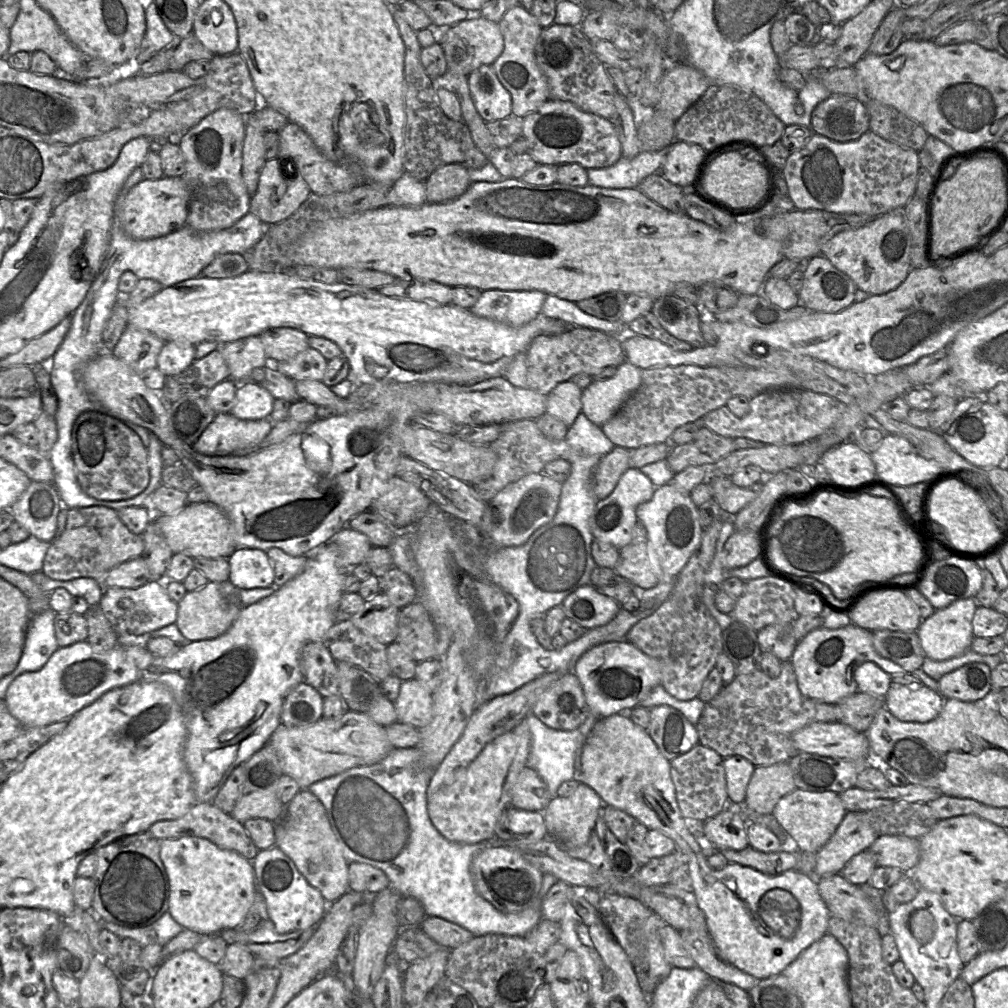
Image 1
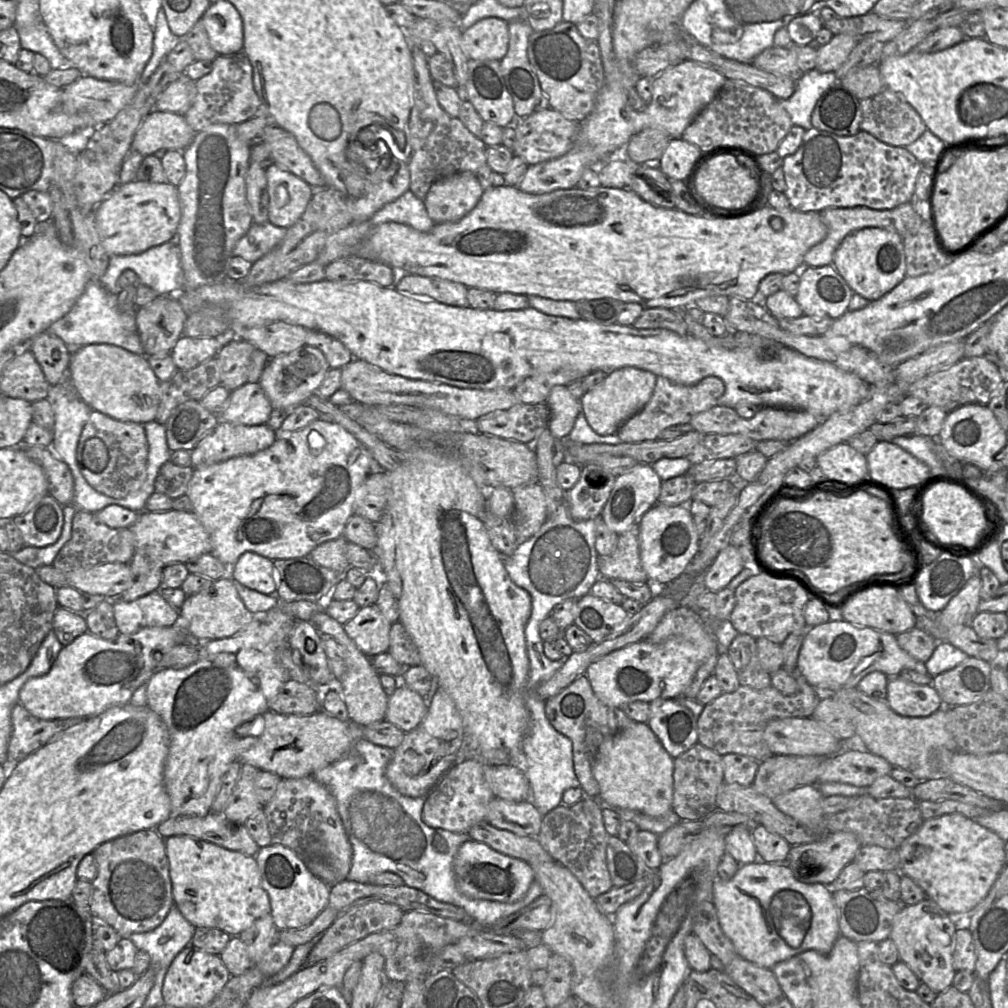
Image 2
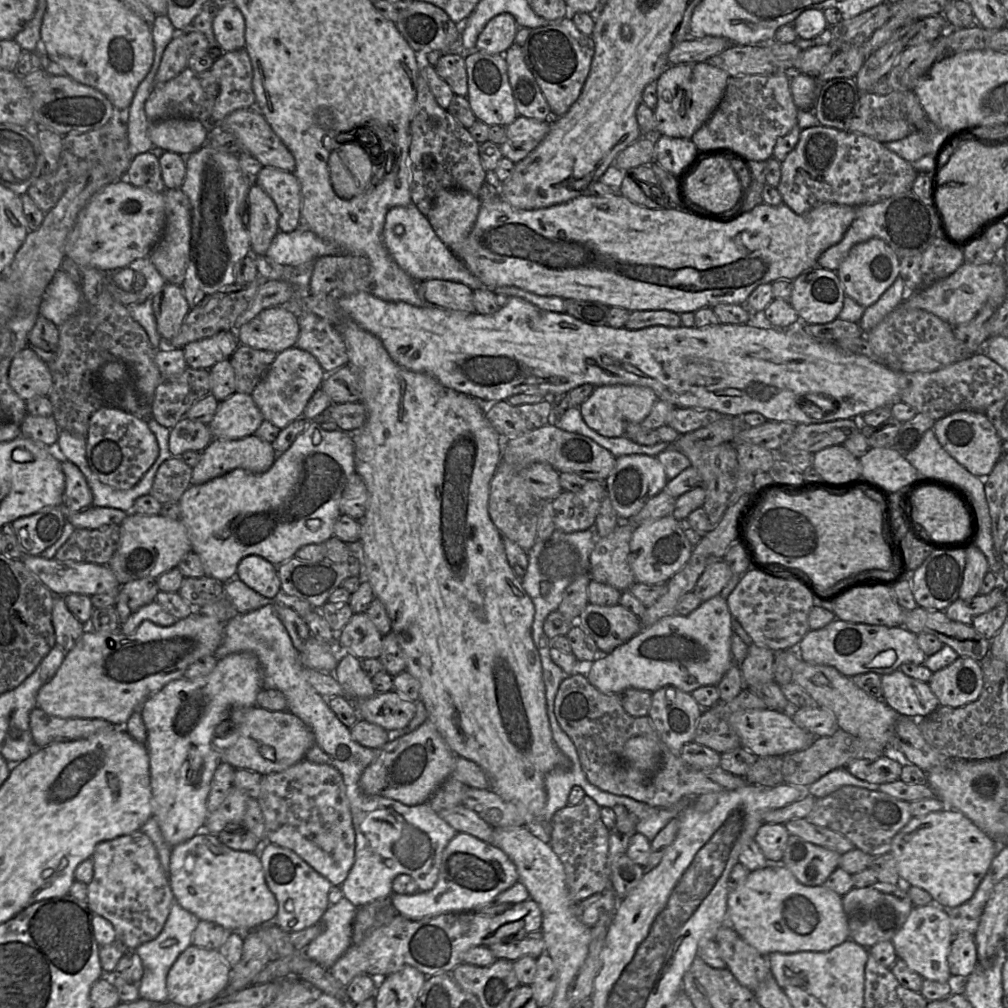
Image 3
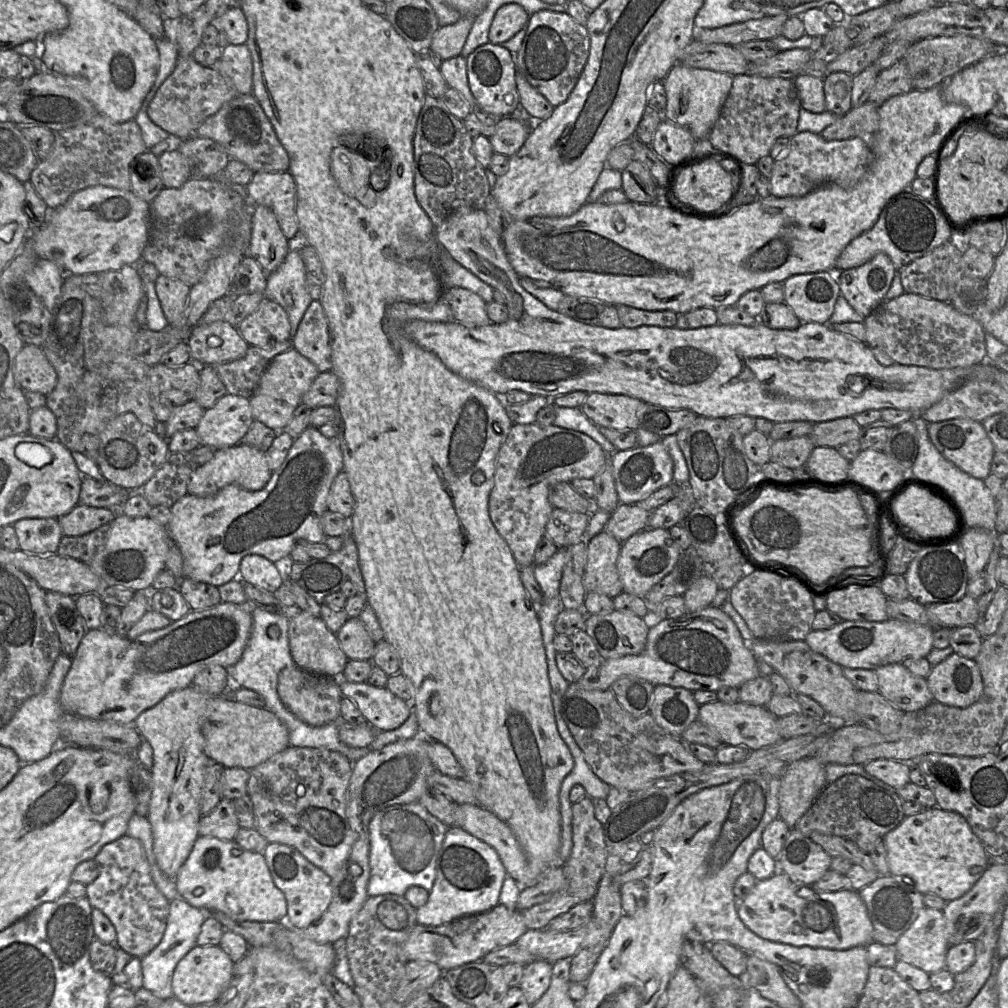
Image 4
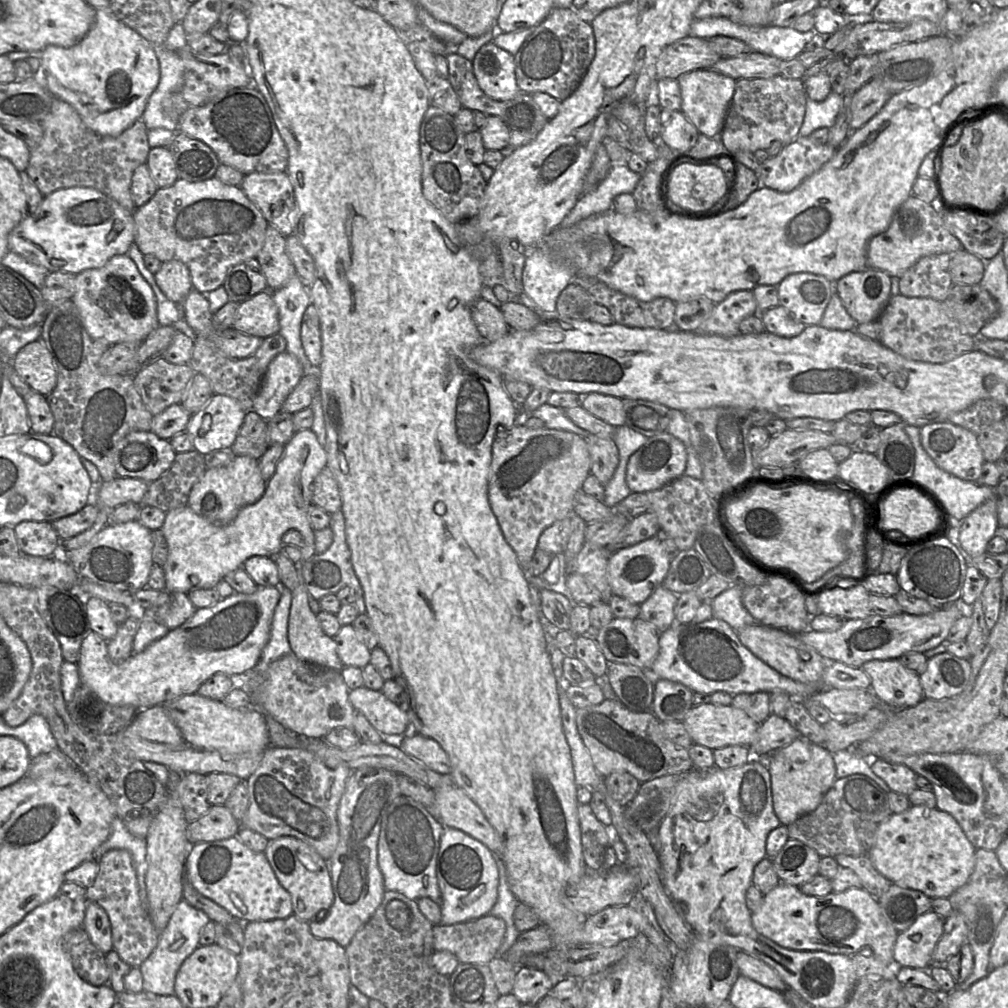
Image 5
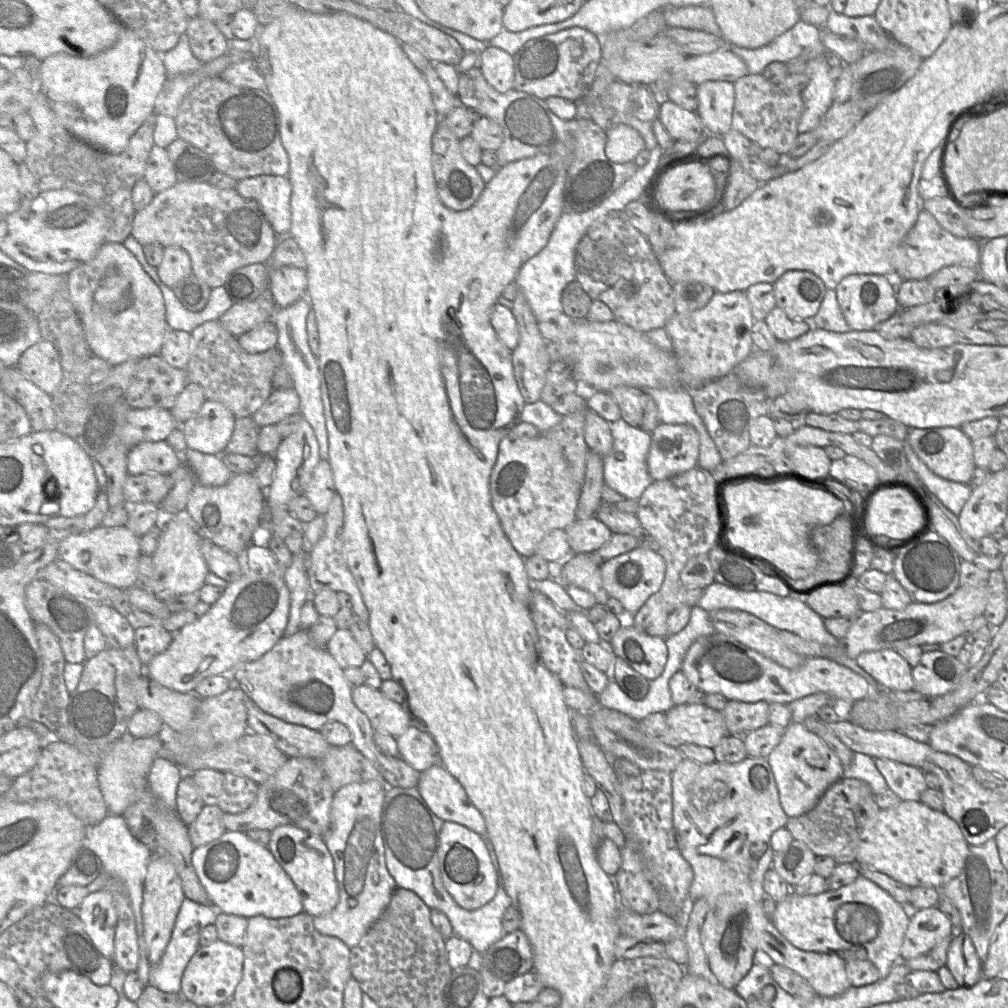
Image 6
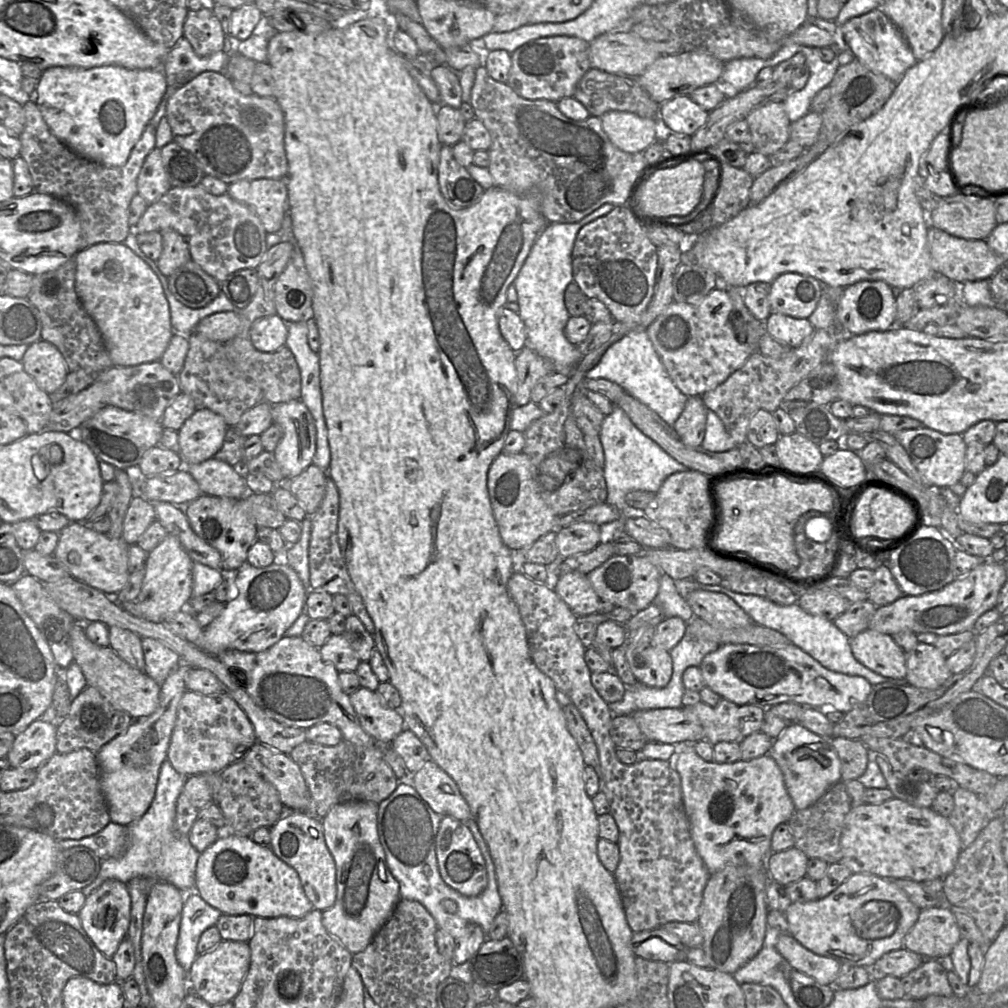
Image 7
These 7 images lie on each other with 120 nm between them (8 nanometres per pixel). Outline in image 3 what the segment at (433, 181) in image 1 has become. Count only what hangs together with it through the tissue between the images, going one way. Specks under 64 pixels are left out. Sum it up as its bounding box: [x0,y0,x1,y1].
[426,189,481,259]

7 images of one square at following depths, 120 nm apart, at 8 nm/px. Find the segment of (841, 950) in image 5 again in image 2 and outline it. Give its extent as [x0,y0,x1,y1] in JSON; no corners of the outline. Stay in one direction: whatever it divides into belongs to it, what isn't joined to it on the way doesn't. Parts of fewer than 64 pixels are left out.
[713,862,841,969]

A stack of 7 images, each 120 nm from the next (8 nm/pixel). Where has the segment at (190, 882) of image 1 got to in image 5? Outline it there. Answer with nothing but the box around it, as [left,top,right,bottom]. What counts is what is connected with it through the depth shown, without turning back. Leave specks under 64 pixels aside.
[185,837,293,923]

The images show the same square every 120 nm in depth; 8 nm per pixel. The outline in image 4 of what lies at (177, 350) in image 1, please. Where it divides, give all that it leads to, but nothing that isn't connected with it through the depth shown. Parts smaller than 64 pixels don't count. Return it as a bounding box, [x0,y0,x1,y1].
[186,321,249,366]

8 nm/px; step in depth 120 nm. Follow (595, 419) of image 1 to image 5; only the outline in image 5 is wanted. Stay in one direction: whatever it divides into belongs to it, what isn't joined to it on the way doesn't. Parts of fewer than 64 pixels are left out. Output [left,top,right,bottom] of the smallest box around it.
[581,393,626,427]

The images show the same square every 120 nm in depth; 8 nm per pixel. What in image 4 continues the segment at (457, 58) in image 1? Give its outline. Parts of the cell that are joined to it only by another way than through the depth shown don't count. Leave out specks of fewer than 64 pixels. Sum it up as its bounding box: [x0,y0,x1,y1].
[489,3,530,45]

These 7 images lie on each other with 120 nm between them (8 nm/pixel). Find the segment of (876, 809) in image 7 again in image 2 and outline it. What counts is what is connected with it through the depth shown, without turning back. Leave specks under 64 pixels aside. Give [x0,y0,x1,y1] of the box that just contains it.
[898,814,1007,921]

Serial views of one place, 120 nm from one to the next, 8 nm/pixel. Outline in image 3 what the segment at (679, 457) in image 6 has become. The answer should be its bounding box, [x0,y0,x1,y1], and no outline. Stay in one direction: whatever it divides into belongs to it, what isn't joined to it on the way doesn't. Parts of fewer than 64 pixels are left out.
[605,454,668,521]

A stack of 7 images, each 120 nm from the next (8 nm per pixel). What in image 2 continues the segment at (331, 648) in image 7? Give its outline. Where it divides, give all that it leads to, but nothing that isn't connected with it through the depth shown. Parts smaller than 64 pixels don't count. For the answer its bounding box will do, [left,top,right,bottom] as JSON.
[343,604,391,657]

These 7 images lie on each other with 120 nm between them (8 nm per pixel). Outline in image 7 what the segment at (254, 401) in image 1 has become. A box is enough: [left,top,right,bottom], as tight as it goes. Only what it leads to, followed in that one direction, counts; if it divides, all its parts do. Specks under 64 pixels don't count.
[178,408,228,464]

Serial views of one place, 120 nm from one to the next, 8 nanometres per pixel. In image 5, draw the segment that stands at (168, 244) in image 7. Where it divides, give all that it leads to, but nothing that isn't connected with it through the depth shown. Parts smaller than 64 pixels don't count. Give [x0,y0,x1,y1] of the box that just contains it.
[154,260,193,306]

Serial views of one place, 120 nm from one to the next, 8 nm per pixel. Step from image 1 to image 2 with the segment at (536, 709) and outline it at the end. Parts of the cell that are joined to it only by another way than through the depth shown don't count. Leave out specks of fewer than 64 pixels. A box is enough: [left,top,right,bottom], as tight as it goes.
[545,675,634,797]

